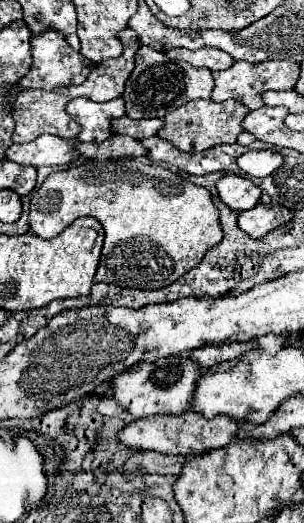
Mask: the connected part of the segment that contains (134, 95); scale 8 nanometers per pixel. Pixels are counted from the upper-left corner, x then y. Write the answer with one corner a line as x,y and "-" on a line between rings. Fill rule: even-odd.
141,46
135,56
135,70
127,78
123,100
129,118
163,118
167,110
175,110
197,98
209,98
213,90
213,74
203,68
193,68
187,62
173,62
163,52

